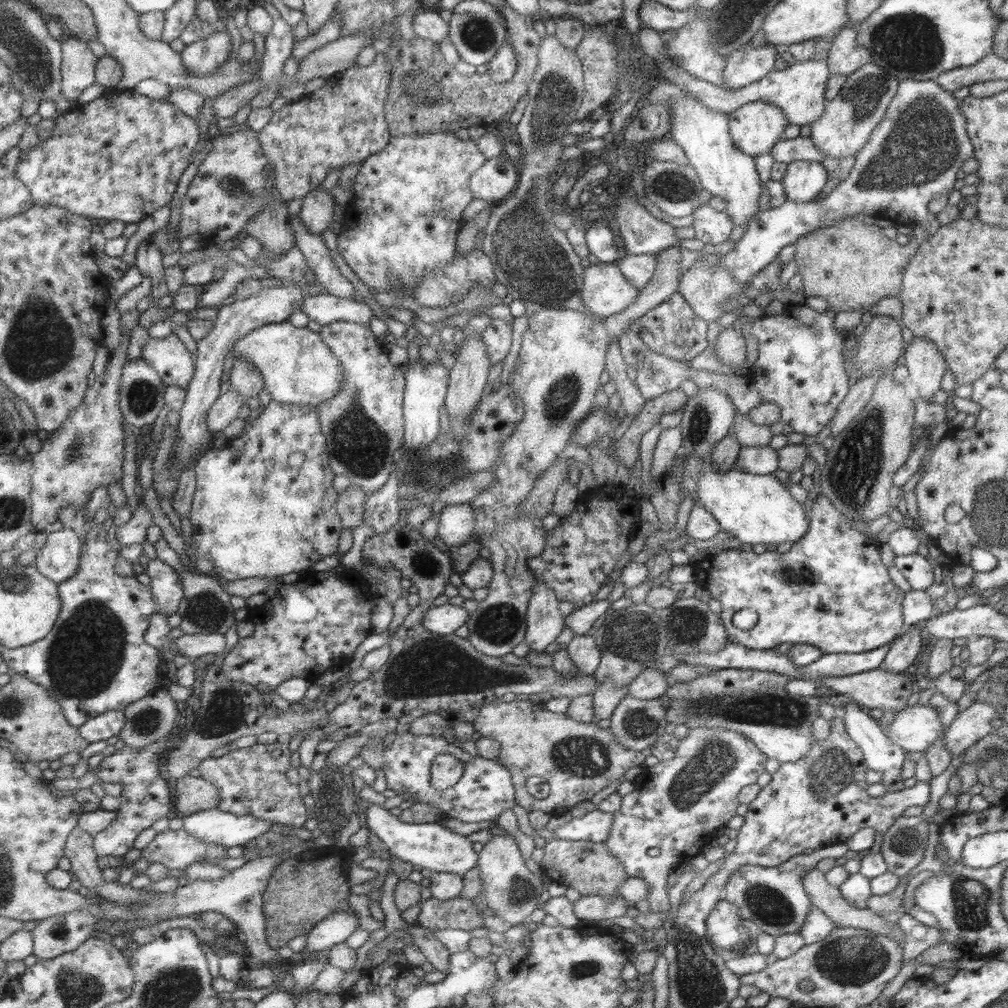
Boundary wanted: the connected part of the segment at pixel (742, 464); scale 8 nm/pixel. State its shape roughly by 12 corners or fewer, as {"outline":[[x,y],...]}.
{"outline":[[767,445],[741,447],[735,466],[772,474],[777,454]]}

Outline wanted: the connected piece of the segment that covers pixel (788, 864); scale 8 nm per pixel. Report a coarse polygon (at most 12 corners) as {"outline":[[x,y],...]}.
{"outline":[[845,843],[774,867],[739,866],[723,885],[737,916],[774,938],[811,910],[804,872]]}

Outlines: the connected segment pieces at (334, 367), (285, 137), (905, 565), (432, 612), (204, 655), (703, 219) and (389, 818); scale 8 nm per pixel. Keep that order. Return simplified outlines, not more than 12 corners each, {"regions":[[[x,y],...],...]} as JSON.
{"regions":[[[288,320],[237,342],[280,403],[318,406],[344,381],[319,333]],[[377,53],[271,112],[257,137],[282,200],[391,136]],[[917,553],[894,556],[913,590],[933,583],[931,564]],[[444,603],[429,607],[422,625],[445,636],[466,624],[463,607]],[[184,633],[176,646],[190,662],[225,652],[227,635]],[[700,204],[692,212],[694,238],[725,242],[733,230],[727,213]],[[373,803],[364,814],[392,856],[416,869],[465,874],[466,835],[409,824]]]}

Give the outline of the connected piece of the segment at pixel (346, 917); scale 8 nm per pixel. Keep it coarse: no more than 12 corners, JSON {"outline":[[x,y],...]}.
{"outline":[[333,912],[309,932],[298,961],[343,943],[357,929],[354,913]]}

